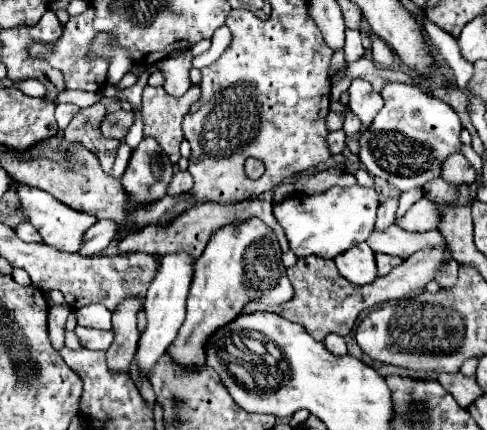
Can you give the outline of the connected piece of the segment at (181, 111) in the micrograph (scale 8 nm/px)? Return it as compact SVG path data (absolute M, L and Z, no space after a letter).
M146 86L142 96L142 118L144 118L144 136L152 136L160 148L168 154L172 164L180 160L180 142L182 136L182 118L188 114L188 108L200 100L200 88L192 86L182 98L172 98L164 92L162 86Z

